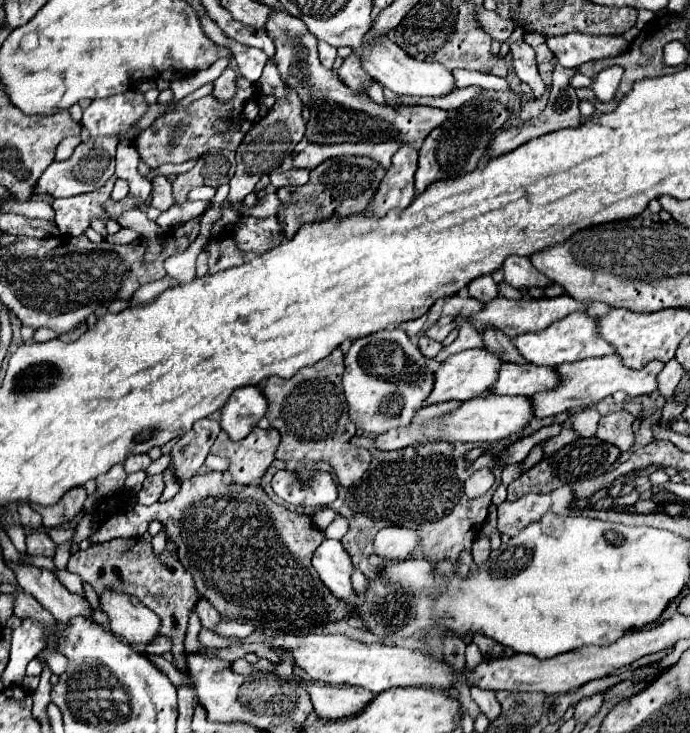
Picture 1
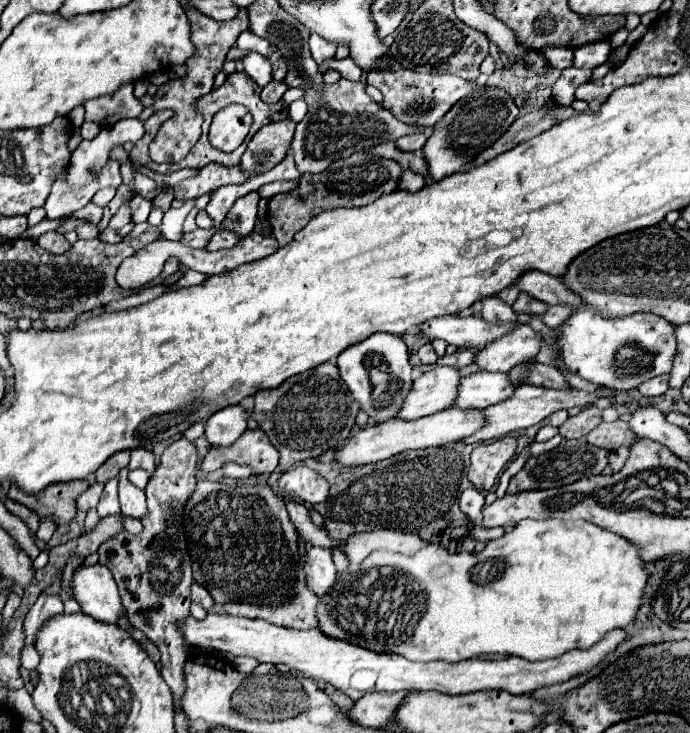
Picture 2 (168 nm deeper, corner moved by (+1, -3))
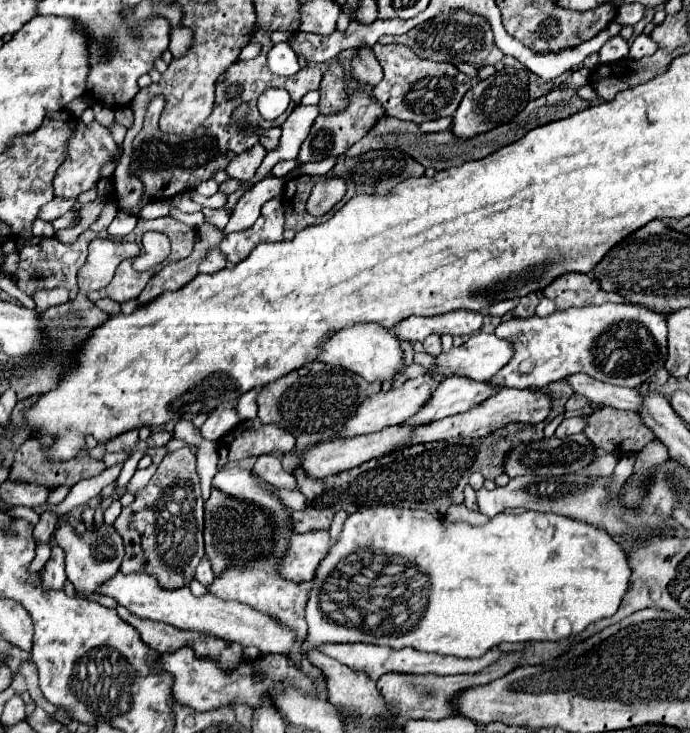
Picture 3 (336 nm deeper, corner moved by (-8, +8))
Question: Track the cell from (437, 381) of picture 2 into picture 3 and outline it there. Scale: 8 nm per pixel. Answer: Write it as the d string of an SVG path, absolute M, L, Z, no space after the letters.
M423 373L423 375L415 377L415 379L407 379L399 387L377 393L375 397L369 397L367 401L361 403L361 409L357 409L357 413L347 421L345 429L337 437L365 435L365 433L373 433L373 431L379 431L379 429L389 427L389 425L405 423L409 417L413 417L429 401L429 397L433 397L437 387L439 387L439 377L435 377L433 373Z

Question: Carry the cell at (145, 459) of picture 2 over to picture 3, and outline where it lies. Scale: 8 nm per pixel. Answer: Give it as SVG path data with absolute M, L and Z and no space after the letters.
M157 431L157 433L153 433L153 435L147 439L147 447L149 447L149 449L159 449L159 447L163 447L171 437L173 437L173 435L167 433L167 431Z

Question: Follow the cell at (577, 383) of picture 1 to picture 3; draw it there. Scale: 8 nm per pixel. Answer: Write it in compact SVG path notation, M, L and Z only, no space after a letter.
M507 387L507 389L501 389L499 393L495 393L493 397L485 399L481 405L465 411L465 413L459 413L459 415L451 415L451 417L445 417L445 419L439 419L439 421L433 421L429 423L427 427L421 427L415 435L413 435L413 441L409 441L409 445L415 445L415 443L429 443L429 441L439 441L439 439L451 439L451 437L467 437L467 439L481 439L509 423L529 423L529 425L537 425L541 421L547 419L551 411L551 395L541 391L541 389L533 389L533 387L527 387L527 389L515 389L515 387Z

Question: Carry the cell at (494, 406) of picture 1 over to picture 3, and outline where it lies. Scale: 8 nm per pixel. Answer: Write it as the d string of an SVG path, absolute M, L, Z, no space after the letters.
M393 425L393 427L385 427L377 433L367 433L367 435L361 435L361 437L345 437L345 439L323 441L323 443L319 443L319 445L315 445L315 447L311 447L303 453L301 465L303 465L305 473L311 475L311 477L335 475L335 473L353 469L353 467L369 461L369 459L391 453L397 445L405 445L413 437L415 431L417 431L417 427L413 427L413 425Z

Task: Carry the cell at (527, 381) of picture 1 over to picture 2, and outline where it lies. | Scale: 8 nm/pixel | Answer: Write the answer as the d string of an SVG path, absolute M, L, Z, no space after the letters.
M476 372L468 374L460 380L458 396L452 404L452 408L460 410L484 410L492 404L498 404L500 400L506 400L512 396L516 386L510 384L508 374L502 372Z

